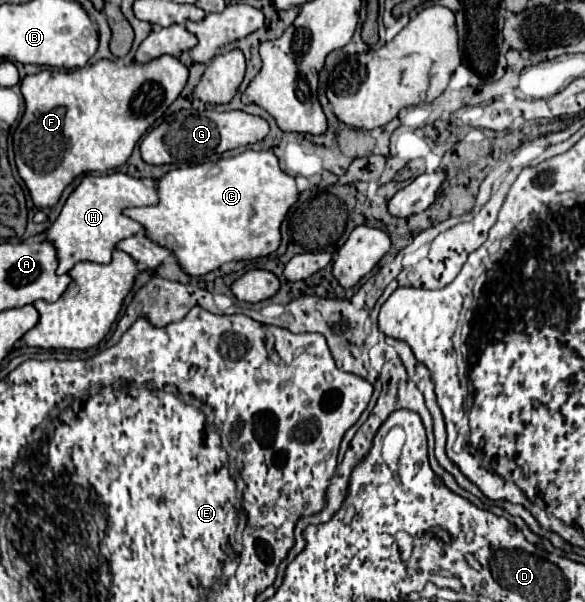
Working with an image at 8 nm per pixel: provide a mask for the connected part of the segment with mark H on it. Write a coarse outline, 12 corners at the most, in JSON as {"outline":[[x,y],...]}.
{"outline":[[84,176],[46,230],[58,274],[108,264],[144,232],[124,208],[158,204],[157,179]]}

